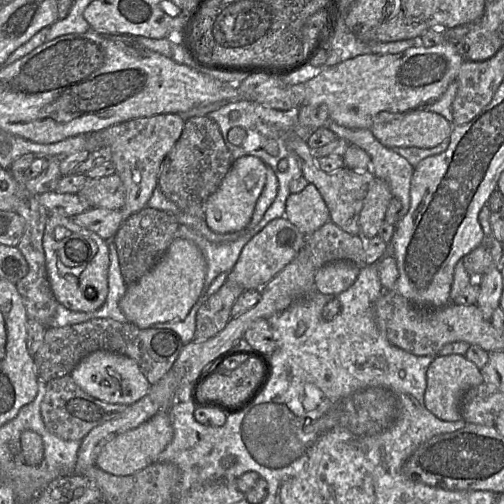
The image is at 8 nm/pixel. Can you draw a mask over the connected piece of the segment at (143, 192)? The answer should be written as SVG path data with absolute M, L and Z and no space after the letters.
M168 113L128 120L87 136L91 137L93 147L111 150L111 162L125 190L124 204L120 209L124 221L148 206L158 185L161 164L180 138L183 128L184 121L179 114Z

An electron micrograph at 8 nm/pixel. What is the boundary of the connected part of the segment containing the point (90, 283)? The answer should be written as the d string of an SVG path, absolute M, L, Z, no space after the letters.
M48 212L43 234L43 250L50 287L59 304L75 312L99 309L108 294L110 265L108 243L96 233L78 225L74 217Z

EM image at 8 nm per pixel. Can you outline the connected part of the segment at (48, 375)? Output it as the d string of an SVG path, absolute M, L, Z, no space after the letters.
M93 318L75 325L47 327L43 344L34 355L33 361L38 378L47 383L52 379L70 375L84 357L104 350L133 359L150 385L153 385L171 369L184 345L179 335L168 328L140 329L128 321Z

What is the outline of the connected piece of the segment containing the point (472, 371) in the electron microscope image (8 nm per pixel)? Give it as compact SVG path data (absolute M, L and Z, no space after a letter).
M437 355L426 372L424 405L438 419L456 422L462 419L461 401L470 388L484 383L481 370L461 355Z

